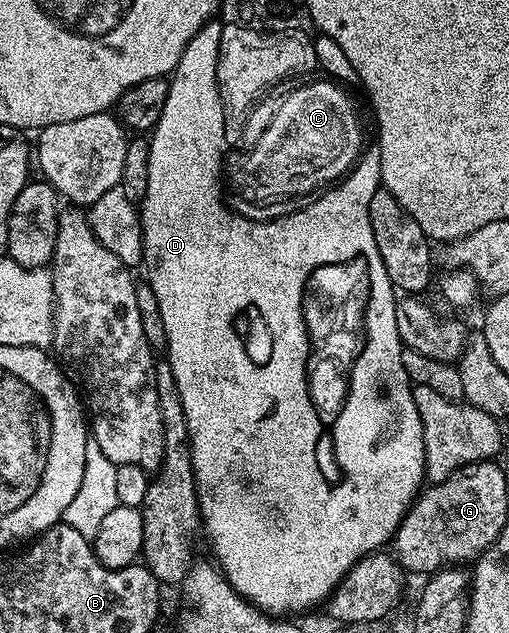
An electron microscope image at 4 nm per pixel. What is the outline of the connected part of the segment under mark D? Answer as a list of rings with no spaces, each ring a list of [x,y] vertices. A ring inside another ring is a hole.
[[[209,21],[191,38],[189,45],[185,45],[179,63],[169,79],[169,97],[165,97],[165,109],[155,130],[149,135],[149,185],[141,200],[142,266],[147,267],[145,281],[151,286],[153,293],[157,293],[157,305],[161,305],[161,321],[165,321],[165,359],[173,369],[177,393],[181,393],[181,405],[189,429],[191,464],[195,470],[201,527],[204,532],[207,530],[207,539],[215,554],[214,562],[223,572],[227,584],[252,607],[272,617],[295,617],[291,615],[330,600],[331,592],[339,586],[342,579],[347,578],[347,574],[359,560],[386,548],[383,546],[386,543],[388,546],[394,540],[399,523],[407,516],[407,510],[424,486],[427,454],[423,448],[423,426],[417,413],[413,384],[405,373],[403,364],[404,345],[397,333],[397,292],[391,286],[389,273],[385,273],[381,253],[377,253],[377,241],[373,241],[373,225],[369,225],[369,201],[373,201],[373,193],[381,189],[381,153],[378,146],[368,146],[355,160],[354,167],[318,199],[313,200],[310,207],[302,207],[299,211],[282,215],[270,223],[255,223],[252,219],[236,215],[230,207],[221,205],[221,168],[225,162],[225,153],[221,149],[223,130],[219,124],[219,99],[215,99],[213,78],[215,47],[220,29],[218,21]],[[304,289],[309,289],[315,299],[323,299],[323,295],[335,295],[339,307],[343,307],[343,313],[339,315],[341,322],[335,323],[335,327],[343,327],[343,335],[347,335],[347,339],[351,339],[351,335],[359,335],[359,331],[367,331],[367,347],[363,347],[363,343],[343,343],[343,371],[339,371],[339,367],[331,367],[331,371],[327,371],[327,367],[319,363],[319,379],[315,379],[315,383],[311,383],[311,379],[303,375],[303,367],[307,367],[307,330],[291,331],[291,303],[302,304]]]

